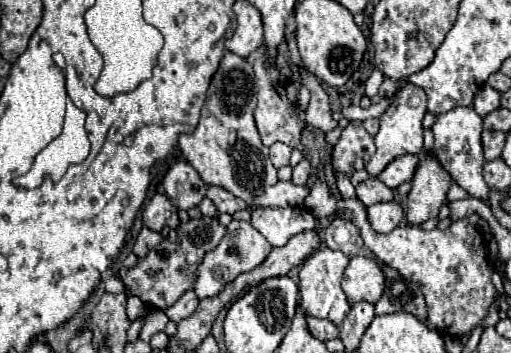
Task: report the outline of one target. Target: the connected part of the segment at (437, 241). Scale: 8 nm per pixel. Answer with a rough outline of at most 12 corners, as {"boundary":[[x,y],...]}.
{"boundary":[[323,179],[305,207],[343,215],[377,261],[419,283],[427,321],[469,335],[495,295],[487,245],[467,219],[381,235],[359,199]]}

